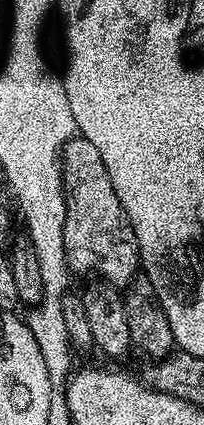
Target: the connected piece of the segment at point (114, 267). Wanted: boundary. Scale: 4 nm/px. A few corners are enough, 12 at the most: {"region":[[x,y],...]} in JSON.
{"region":[[60,150],[69,270],[124,287],[141,268],[102,155]]}

